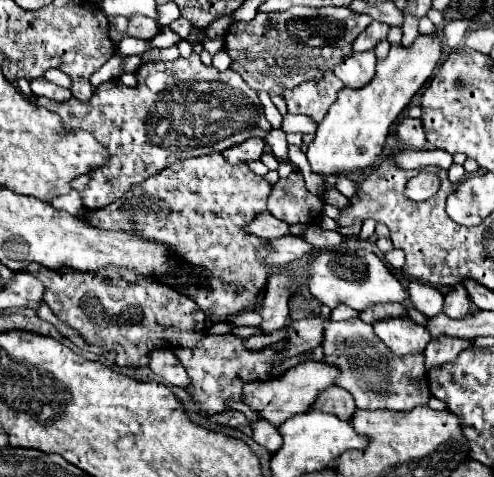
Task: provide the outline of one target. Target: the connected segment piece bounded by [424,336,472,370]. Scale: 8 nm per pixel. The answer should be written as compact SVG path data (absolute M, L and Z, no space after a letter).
M440 336L440 338L434 338L432 344L428 344L424 356L426 356L426 370L432 370L432 368L438 368L440 364L446 364L446 362L452 362L456 360L456 356L464 350L464 348L470 348L472 342L470 340L460 340L460 338L450 338L450 336Z

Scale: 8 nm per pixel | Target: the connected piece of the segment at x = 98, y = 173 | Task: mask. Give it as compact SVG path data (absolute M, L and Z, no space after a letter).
M192 54L190 58L178 58L174 62L146 62L138 68L138 84L134 88L124 86L118 80L104 82L96 88L92 100L80 102L76 98L70 98L68 102L56 102L50 98L36 98L36 104L42 108L60 114L62 124L66 130L86 130L90 132L100 144L106 146L110 152L110 160L100 166L98 170L90 172L92 180L88 188L84 188L82 200L84 206L90 210L104 208L124 196L134 184L140 184L142 180L148 180L150 176L156 176L162 172L168 164L192 156L204 156L212 152L222 152L230 146L240 144L246 138L266 138L266 134L272 130L270 122L264 116L260 98L256 92L242 80L240 74L226 70L218 72L214 66L204 66L198 54Z

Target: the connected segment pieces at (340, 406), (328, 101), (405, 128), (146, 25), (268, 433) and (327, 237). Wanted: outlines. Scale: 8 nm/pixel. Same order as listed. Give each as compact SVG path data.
M330 386L324 394L320 394L314 408L322 410L322 412L336 414L336 416L340 416L340 420L346 420L346 422L350 422L354 412L358 410L352 394L340 386Z
M328 72L318 82L302 82L294 90L284 92L284 100L290 114L306 114L320 124L342 86L342 82L332 82L332 72Z
M402 118L400 126L398 126L398 140L402 148L424 148L426 146L426 136L424 136L424 128L422 128L422 120L420 118Z
M134 16L134 18L130 18L128 36L142 38L142 40L152 40L156 34L158 34L158 26L156 26L154 20L150 20L146 16Z
M258 420L258 422L252 422L252 430L254 430L254 440L262 446L266 446L270 452L276 452L282 444L280 440L280 432L276 426L268 424L266 420Z
M310 224L310 228L304 232L304 240L312 242L314 248L340 248L344 244L344 236L340 232L330 232L330 230L320 230L316 224Z

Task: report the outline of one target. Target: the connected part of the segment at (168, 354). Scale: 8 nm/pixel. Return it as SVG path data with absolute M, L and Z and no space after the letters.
M164 348L164 350L154 350L150 354L150 370L160 376L160 380L168 386L178 386L178 388L188 388L190 376L186 374L184 366L180 366L178 356L174 350Z

